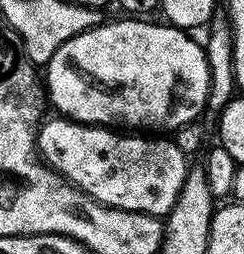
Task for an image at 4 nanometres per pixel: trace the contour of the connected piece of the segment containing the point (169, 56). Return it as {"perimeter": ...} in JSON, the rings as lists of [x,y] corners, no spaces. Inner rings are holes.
{"perimeter":[[[122,19],[126,21],[107,20],[95,29],[84,31],[68,43],[64,43],[52,55],[52,59],[44,66],[44,88],[48,94],[48,101],[51,106],[54,105],[59,114],[63,117],[69,117],[71,121],[80,121],[83,125],[104,125],[107,127],[125,127],[130,131],[173,131],[179,129],[182,125],[187,125],[189,121],[197,121],[203,115],[207,108],[206,100],[209,97],[209,65],[206,58],[205,48],[193,41],[189,32],[175,29],[169,23],[162,25],[153,25],[150,19]]]}

